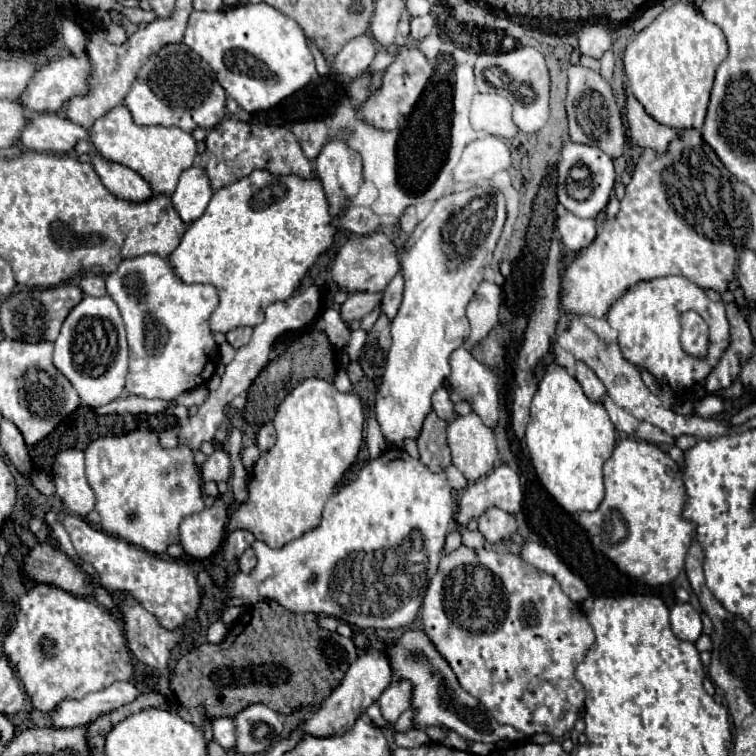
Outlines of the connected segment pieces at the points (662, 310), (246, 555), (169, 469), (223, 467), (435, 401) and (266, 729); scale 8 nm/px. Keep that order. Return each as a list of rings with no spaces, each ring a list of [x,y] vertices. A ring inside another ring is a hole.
[[[680,275],[640,281],[610,307],[608,323],[618,331],[618,343],[624,357],[638,369],[646,367],[656,379],[668,381],[672,389],[684,389],[698,381],[702,383],[716,367],[730,339],[730,325],[724,313],[724,303],[712,303],[696,283]],[[688,309],[700,313],[710,325],[710,347],[708,355],[702,359],[690,357],[680,345],[680,315]]]
[[[248,547],[244,553],[242,553],[242,557],[240,557],[240,571],[242,573],[250,573],[254,567],[256,567],[256,555],[254,555],[254,551],[252,551],[252,547]]]
[[[130,431],[120,437],[98,437],[86,447],[86,479],[96,495],[102,531],[118,535],[154,555],[178,543],[178,527],[188,515],[204,509],[202,479],[190,447],[166,449],[154,431]]]
[[[218,447],[202,465],[202,479],[204,481],[226,481],[230,477],[230,469],[232,469],[232,461],[226,449]]]
[[[440,387],[438,391],[434,391],[432,395],[432,407],[436,411],[436,415],[440,419],[452,419],[454,417],[454,405],[448,397],[448,389],[446,387]]]
[[[266,705],[246,707],[234,719],[236,751],[240,755],[258,755],[268,751],[284,733],[282,717]]]

